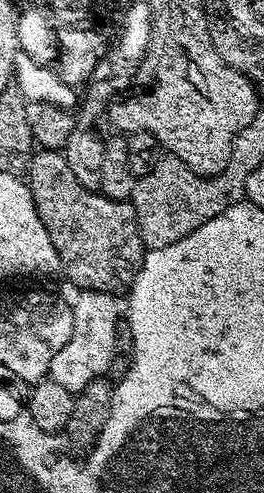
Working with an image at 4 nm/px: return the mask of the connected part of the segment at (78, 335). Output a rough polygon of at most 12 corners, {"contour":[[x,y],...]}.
{"contour":[[110,292],[70,301],[73,334],[49,378],[72,394],[106,377],[121,308]]}

